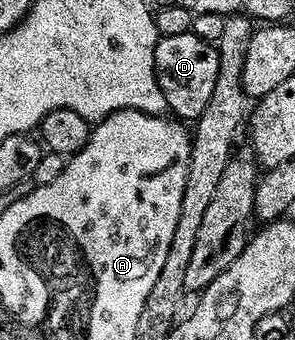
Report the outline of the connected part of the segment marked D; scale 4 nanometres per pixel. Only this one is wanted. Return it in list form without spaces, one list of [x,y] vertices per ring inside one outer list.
[[[193,32],[172,38],[164,37],[155,50],[155,75],[161,92],[165,92],[168,111],[179,120],[197,120],[205,112],[209,100],[213,100],[213,92],[217,88],[219,51]]]

